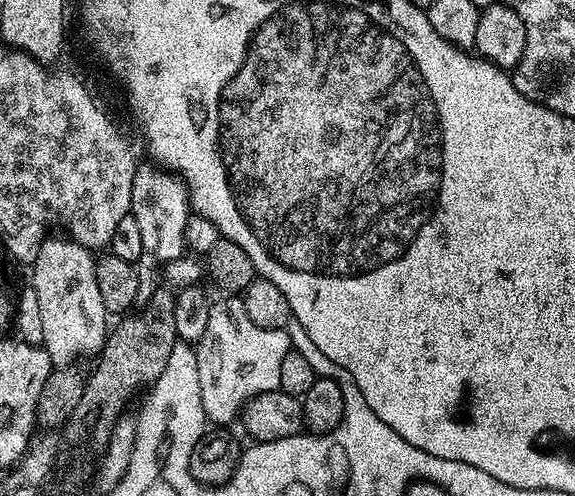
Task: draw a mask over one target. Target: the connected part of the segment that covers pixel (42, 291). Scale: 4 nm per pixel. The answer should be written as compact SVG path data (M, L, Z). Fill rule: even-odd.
M47 236L32 263L32 288L40 303L43 346L51 362L58 367L70 367L77 357L90 357L102 352L108 336L108 314L100 283L96 281L98 262L95 254L69 236Z

